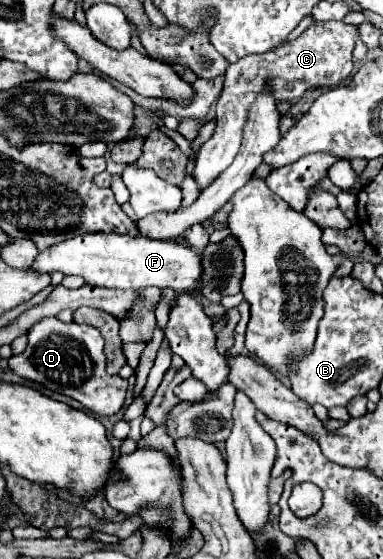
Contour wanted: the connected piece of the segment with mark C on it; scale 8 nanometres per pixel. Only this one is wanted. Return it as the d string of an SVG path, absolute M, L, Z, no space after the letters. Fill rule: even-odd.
M316 22L308 26L302 36L294 42L288 42L276 50L264 54L250 54L240 62L234 62L226 70L224 90L216 104L216 132L214 136L200 148L196 156L194 178L198 190L208 188L236 158L242 142L242 128L248 116L248 106L256 100L256 94L264 88L264 84L272 86L274 98L282 100L298 100L306 90L314 86L332 86L344 82L352 72L352 50L356 42L358 30L356 26L348 26L344 22Z

